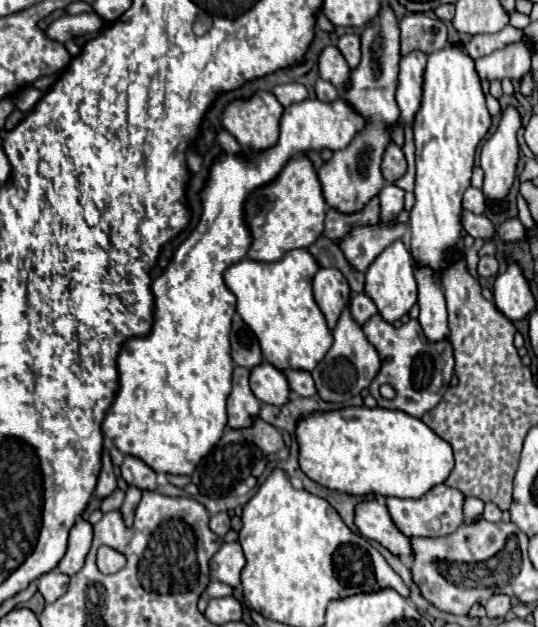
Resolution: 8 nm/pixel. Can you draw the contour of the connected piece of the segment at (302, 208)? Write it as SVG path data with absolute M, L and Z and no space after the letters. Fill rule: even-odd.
M306 157L290 159L272 183L254 189L248 195L244 215L252 237L246 257L252 261L272 263L280 261L280 257L292 249L310 247L322 235L326 217L326 201L322 197L322 187L312 163Z

